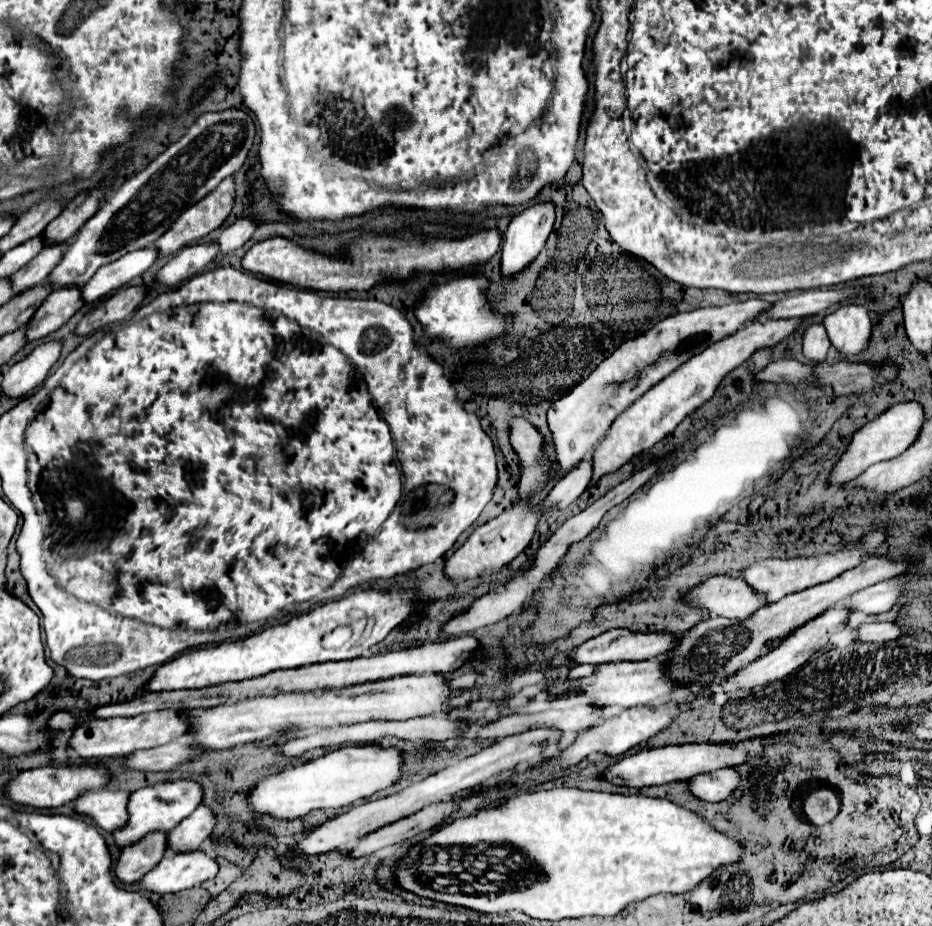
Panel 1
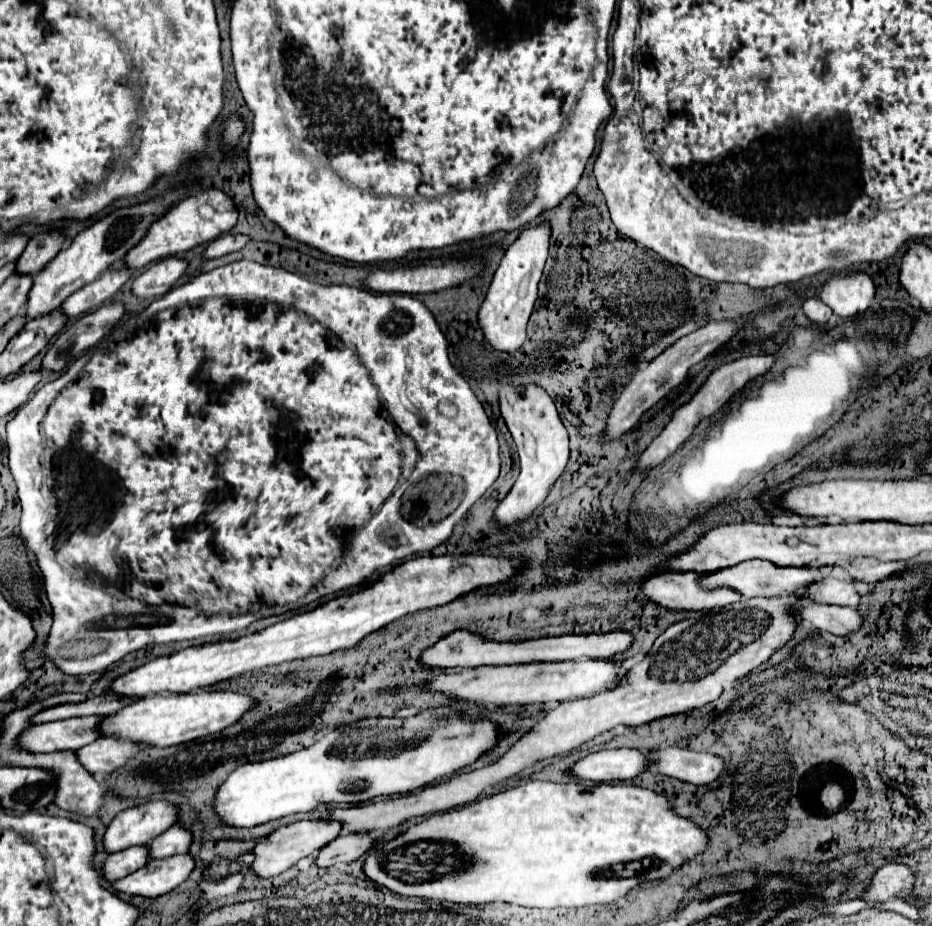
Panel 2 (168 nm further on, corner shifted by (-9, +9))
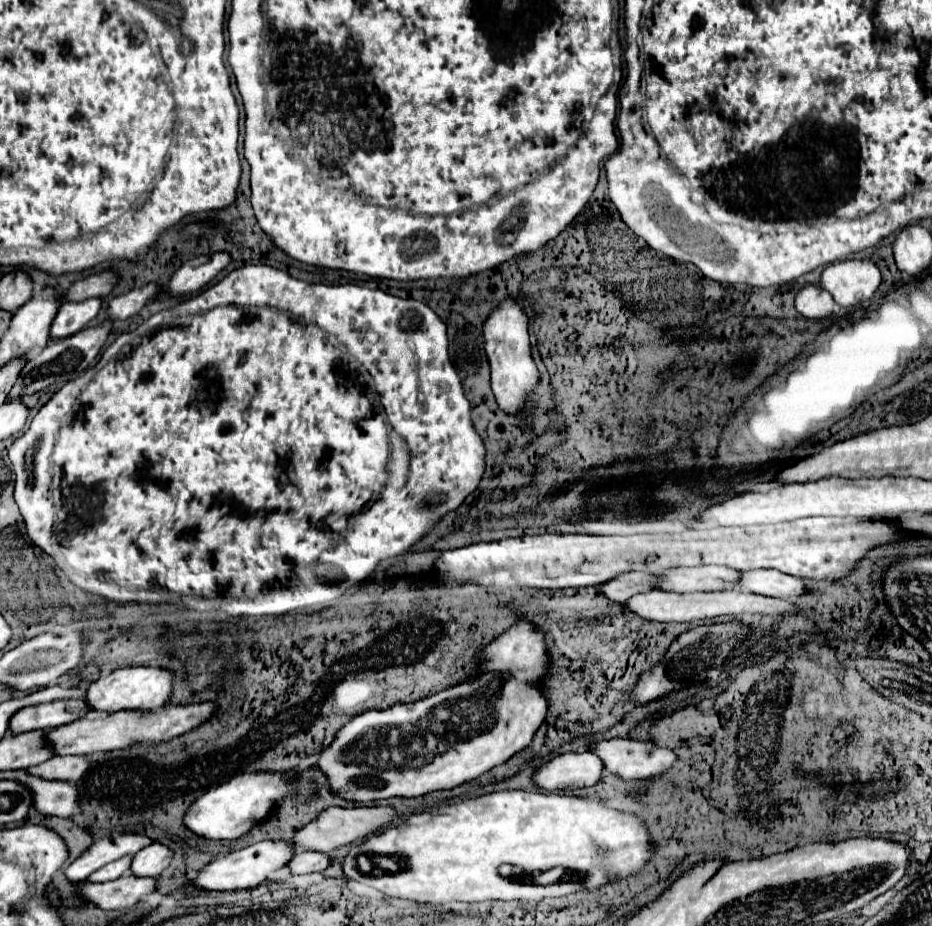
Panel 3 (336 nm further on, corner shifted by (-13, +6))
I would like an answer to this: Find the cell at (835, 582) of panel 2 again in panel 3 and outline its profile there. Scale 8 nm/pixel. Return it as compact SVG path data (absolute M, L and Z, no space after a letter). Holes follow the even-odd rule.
M759 568L759 570L741 570L739 572L737 588L749 590L753 594L761 596L775 596L783 600L793 600L801 596L803 592L809 592L809 588L803 584L803 580L783 574L773 568Z

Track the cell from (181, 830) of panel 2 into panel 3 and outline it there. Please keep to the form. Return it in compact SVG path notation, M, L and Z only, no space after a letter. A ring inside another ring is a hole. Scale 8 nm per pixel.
M151 844L133 856L131 872L135 876L159 876L171 864L173 852L163 844Z

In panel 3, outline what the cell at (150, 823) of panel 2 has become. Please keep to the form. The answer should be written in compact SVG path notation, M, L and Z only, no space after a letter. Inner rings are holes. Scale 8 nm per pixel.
M113 834L111 838L97 838L75 862L67 866L65 878L69 882L83 882L97 868L123 856L133 856L147 844L151 844L151 840L145 834Z

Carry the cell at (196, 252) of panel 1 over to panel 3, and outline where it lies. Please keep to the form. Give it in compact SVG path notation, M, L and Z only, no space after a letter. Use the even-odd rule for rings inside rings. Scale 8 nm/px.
M147 284L143 288L135 288L127 294L113 298L107 308L107 320L111 320L111 322L113 320L127 320L127 318L135 316L145 306L145 302L157 294L157 290L159 290L159 286Z

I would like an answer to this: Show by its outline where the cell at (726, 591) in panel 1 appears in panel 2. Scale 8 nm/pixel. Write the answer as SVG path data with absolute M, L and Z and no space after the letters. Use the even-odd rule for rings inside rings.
M665 571L665 573L649 577L643 585L643 591L653 603L659 603L669 609L693 609L693 611L719 609L741 599L741 593L737 593L731 587L703 587L701 581L707 575L709 573L697 573L697 571Z

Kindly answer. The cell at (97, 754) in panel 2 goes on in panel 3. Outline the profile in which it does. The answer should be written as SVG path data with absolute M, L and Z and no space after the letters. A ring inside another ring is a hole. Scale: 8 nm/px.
M65 756L65 758L49 758L37 766L27 768L31 776L39 776L43 780L61 780L61 782L77 782L81 774L89 768L85 756Z

